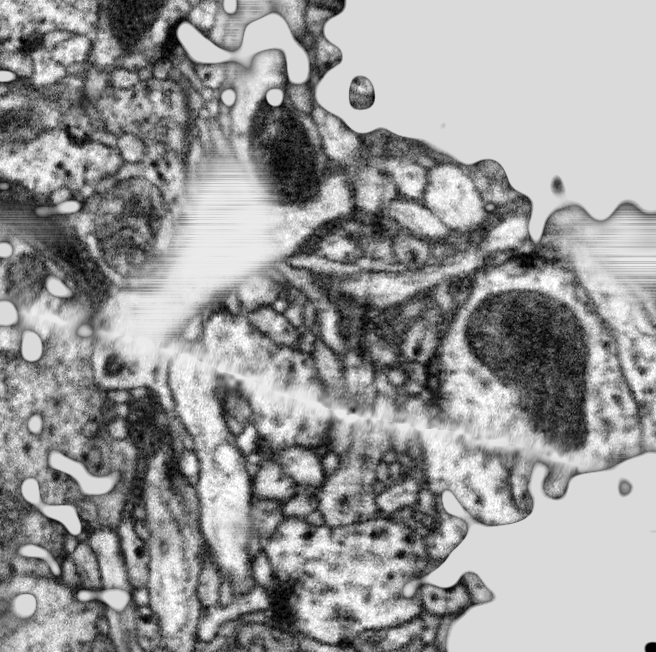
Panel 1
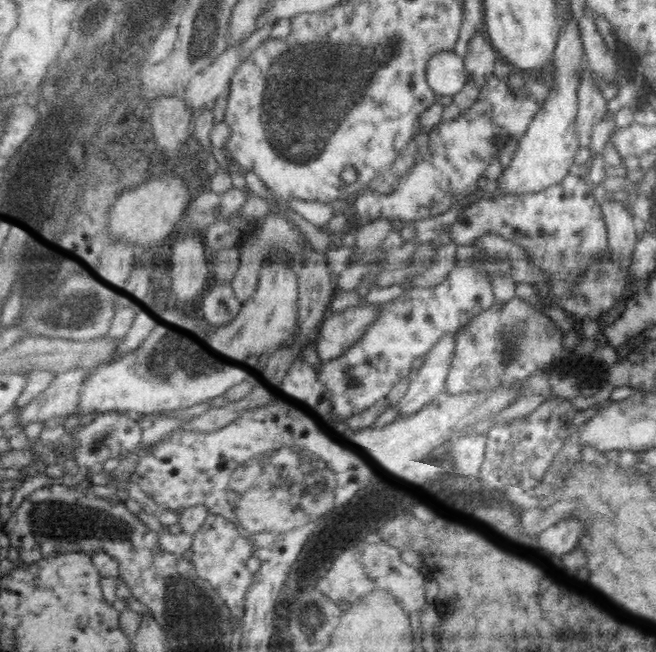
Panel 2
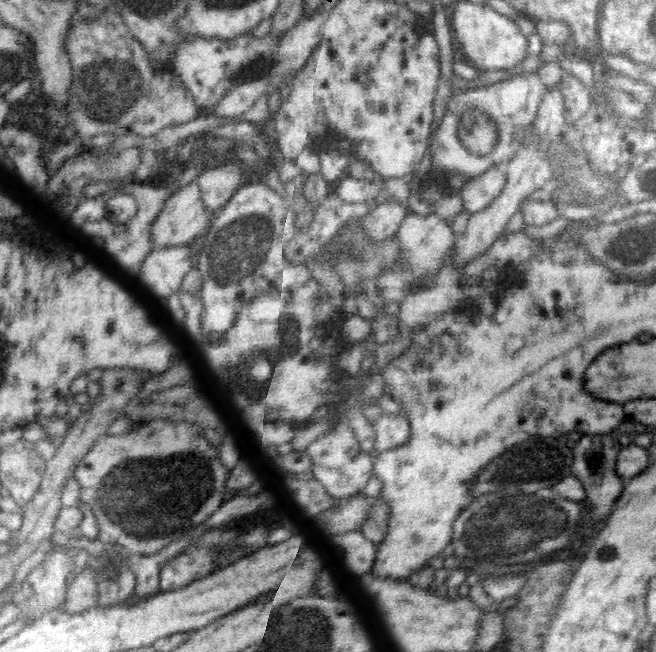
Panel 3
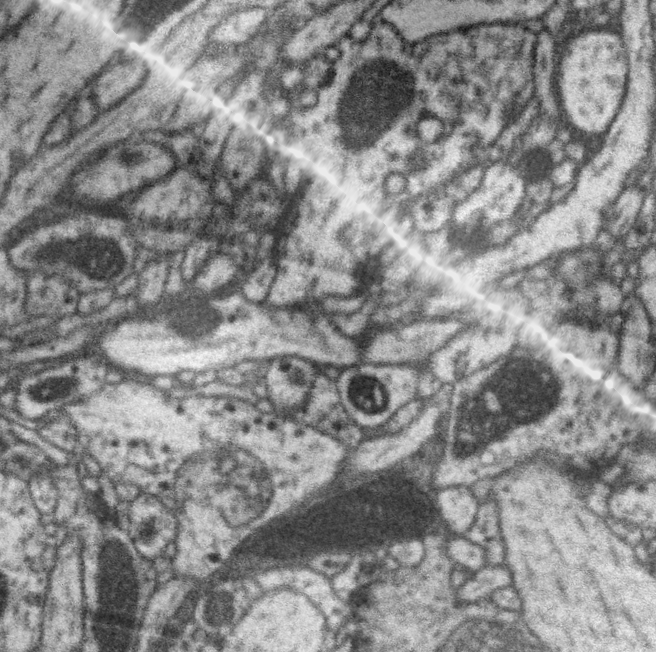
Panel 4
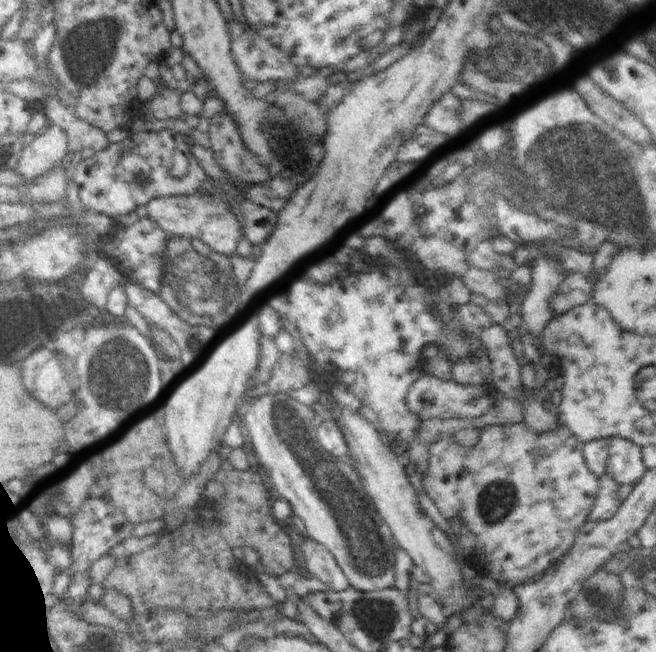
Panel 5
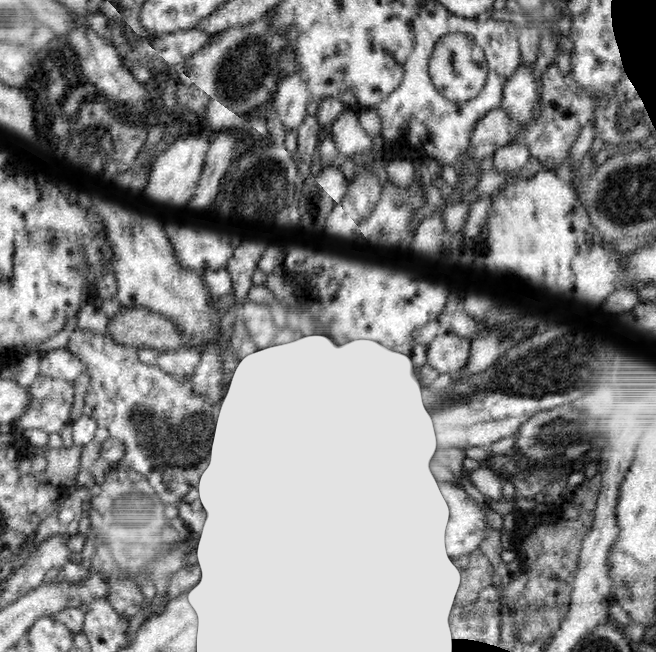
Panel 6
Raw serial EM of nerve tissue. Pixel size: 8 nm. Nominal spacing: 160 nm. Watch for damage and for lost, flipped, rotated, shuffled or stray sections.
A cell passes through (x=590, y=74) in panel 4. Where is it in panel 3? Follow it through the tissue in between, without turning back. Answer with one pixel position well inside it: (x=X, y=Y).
(x=490, y=41)

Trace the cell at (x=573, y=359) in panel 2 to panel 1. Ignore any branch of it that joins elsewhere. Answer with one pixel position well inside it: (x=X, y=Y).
(x=265, y=516)

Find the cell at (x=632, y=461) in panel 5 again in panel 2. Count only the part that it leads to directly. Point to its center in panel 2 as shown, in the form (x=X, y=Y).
(x=635, y=140)

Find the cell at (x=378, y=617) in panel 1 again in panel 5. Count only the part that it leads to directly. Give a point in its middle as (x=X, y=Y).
(x=515, y=502)

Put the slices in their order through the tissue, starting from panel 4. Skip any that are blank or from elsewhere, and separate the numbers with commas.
4, 2, 1, 5, 6, 3

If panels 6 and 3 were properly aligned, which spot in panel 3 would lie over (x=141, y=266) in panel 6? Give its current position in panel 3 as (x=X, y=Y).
(x=135, y=345)

